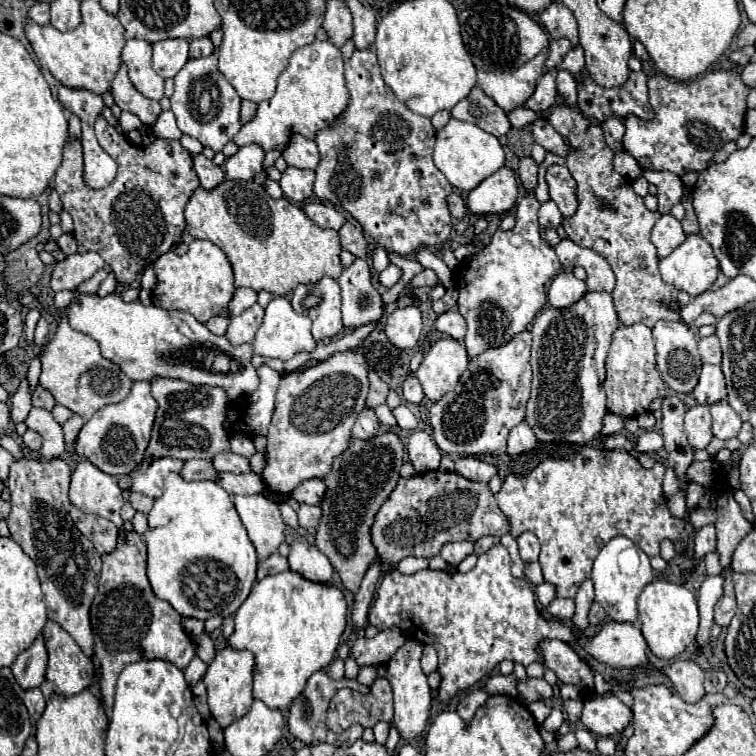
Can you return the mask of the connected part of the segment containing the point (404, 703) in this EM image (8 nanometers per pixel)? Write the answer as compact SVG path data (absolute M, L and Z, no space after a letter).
M406 642L386 664L386 678L392 686L394 692L394 720L392 724L398 728L400 736L404 740L418 738L426 722L430 718L430 708L432 708L432 690L426 682L426 676L420 668L420 656L422 656L422 644L420 642Z

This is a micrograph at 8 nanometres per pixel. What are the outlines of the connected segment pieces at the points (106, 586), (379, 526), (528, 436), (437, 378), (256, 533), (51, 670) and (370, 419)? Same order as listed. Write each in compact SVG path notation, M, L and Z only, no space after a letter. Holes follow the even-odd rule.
M134 530L126 532L124 540L118 538L116 550L102 556L100 586L90 608L94 658L100 664L100 692L108 716L114 704L116 680L124 666L150 658L172 662L174 666L180 666L180 670L190 664L196 652L192 640L180 626L180 618L182 616L176 614L176 610L168 602L152 594L150 582L146 578L146 546L142 536Z
M436 470L436 472L424 472L418 476L410 476L410 478L400 478L396 490L390 494L390 498L382 504L380 512L376 514L376 522L372 526L372 542L374 542L380 558L384 562L396 566L406 556L432 558L448 542L458 542L458 540L476 542L484 534L502 536L506 532L508 532L508 522L502 516L502 512L494 500L494 494L488 488L488 482L472 482L472 480L468 480L456 472ZM492 512L494 512L494 528L490 528L490 522L484 520Z
M520 422L518 426L514 426L510 430L510 436L508 436L508 454L510 456L516 456L516 454L522 454L522 452L528 452L536 446L536 434L534 430L528 426L528 422Z
M440 338L424 356L416 378L420 380L426 398L440 400L446 392L454 390L460 376L468 366L468 354L460 340Z
M262 494L256 496L234 496L234 506L240 514L240 520L256 546L258 558L268 558L278 546L286 540L284 536L284 522L278 510L278 504L264 498Z
M52 620L46 622L42 636L50 656L46 678L54 682L56 690L60 694L78 694L88 688L96 668L94 662L82 654L74 638Z
M364 408L364 410L360 412L360 416L356 418L352 436L354 436L354 438L360 438L360 440L368 440L368 438L372 438L372 436L378 432L378 428L380 428L380 422L378 422L374 410Z

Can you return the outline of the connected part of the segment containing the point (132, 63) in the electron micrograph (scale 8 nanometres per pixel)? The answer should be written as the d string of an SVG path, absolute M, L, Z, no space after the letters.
M128 40L122 50L122 60L128 66L128 76L136 90L150 100L164 96L164 78L158 76L152 66L152 44L146 40Z

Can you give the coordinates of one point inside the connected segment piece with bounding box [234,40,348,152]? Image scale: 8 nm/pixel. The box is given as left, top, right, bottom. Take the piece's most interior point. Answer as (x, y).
(311, 93)

